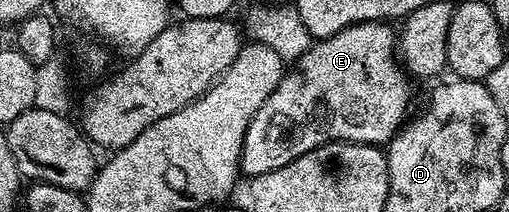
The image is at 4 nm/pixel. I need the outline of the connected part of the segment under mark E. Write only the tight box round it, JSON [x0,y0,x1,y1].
[240,21,412,179]

